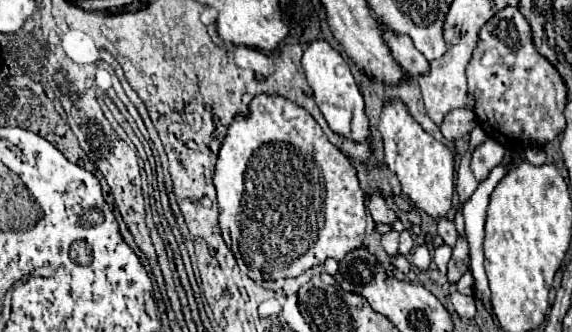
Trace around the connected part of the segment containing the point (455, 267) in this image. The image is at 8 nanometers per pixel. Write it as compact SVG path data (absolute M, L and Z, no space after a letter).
M461 236L453 248L453 256L447 264L447 280L451 284L455 284L465 272L469 270L469 244L467 240Z

